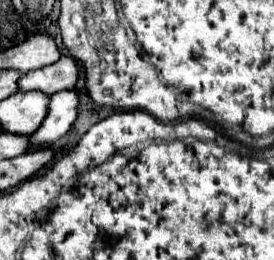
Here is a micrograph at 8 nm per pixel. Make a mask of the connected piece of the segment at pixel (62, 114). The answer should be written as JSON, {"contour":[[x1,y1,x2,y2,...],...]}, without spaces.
{"contour":[[75,89,59,91,51,95,51,107,47,119,33,133,35,139,31,139,31,147,53,145,59,137,63,137,75,123,77,109,79,109,79,93]]}

